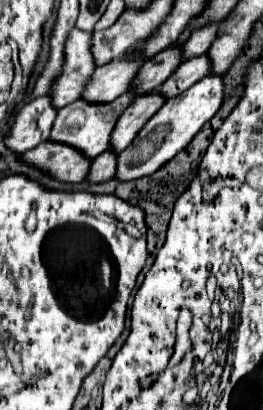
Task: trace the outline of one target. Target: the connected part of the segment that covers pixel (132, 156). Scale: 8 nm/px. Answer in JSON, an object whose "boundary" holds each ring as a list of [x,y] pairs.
{"boundary":[[[206,75],[198,83],[194,83],[188,91],[168,99],[164,103],[164,109],[144,125],[140,135],[136,135],[136,141],[128,149],[124,149],[118,157],[118,179],[136,179],[146,177],[158,171],[164,163],[168,163],[176,153],[180,153],[192,137],[208,123],[222,107],[224,103],[224,77],[222,75]]]}

